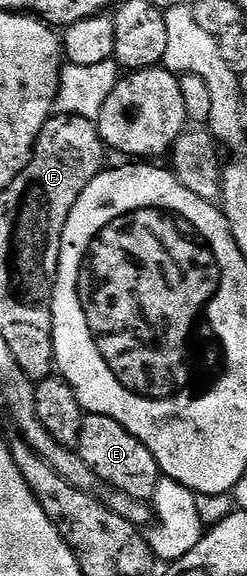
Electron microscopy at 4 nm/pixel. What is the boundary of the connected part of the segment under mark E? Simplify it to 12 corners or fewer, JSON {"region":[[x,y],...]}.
{"region":[[85,415],[78,451],[93,473],[139,497],[160,464],[114,418]]}

